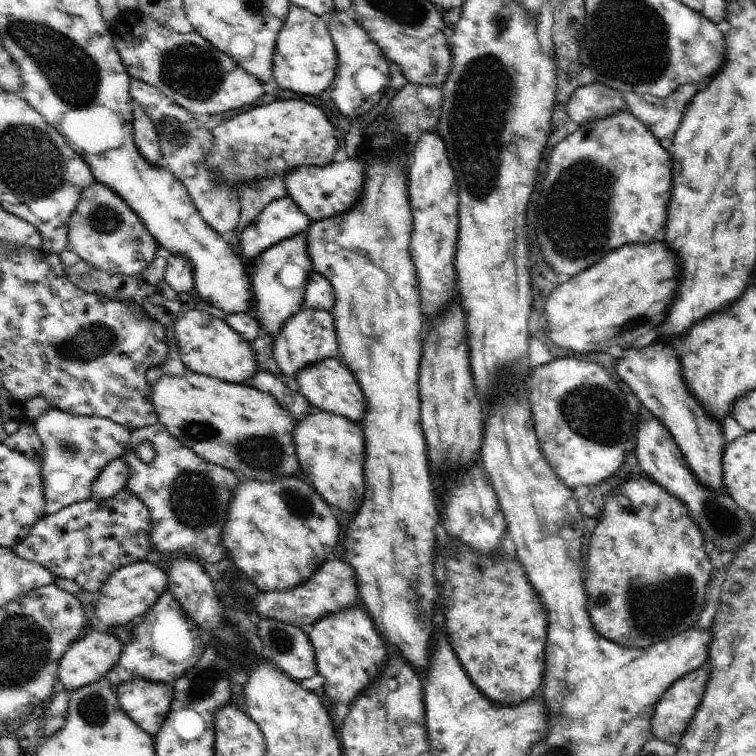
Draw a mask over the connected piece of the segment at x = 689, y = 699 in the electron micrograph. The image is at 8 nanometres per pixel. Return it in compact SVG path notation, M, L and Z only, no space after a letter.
M698 668L674 682L660 698L652 718L652 732L666 744L678 744L706 692L710 672Z

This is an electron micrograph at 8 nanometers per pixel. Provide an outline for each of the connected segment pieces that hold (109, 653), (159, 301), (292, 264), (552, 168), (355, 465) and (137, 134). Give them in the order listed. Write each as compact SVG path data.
M90 632L84 639L78 639L58 662L58 681L62 683L64 690L71 694L87 684L100 680L118 662L123 645L119 638L114 638L107 632Z
M68 248L64 249L59 256L60 260L62 260L64 274L68 276L68 280L70 280L72 284L75 284L78 288L82 288L82 290L86 290L86 292L94 292L94 294L104 296L105 298L118 298L118 300L122 300L123 302L130 300L130 302L138 304L138 307L142 308L142 310L146 310L150 318L153 318L155 321L158 320L158 322L166 328L166 331L169 332L172 354L174 354L174 372L164 372L162 366L160 366L160 368L152 368L147 376L150 391L152 390L152 386L158 382L158 378L167 376L162 374L182 374L182 372L186 374L186 365L178 355L179 351L176 343L178 338L176 332L171 331L174 324L182 318L183 311L179 294L175 290L172 290L172 288L168 286L168 282L164 280L165 268L168 264L167 254L160 250L156 256L154 256L154 260L152 260L140 274L134 274L132 276L118 276L118 274L110 274L110 272L104 272L104 270L96 270L96 268L90 266L90 264L86 264L76 252L72 252L72 250L68 250Z
M300 232L271 246L266 252L262 252L262 256L245 263L254 292L254 308L249 314L257 319L264 333L273 337L302 307L305 286L313 271L312 260L306 248L308 246L306 238L308 238L307 232Z
M629 112L582 124L550 154L546 180L534 208L534 240L538 242L544 262L556 274L574 275L584 272L610 252L626 244L650 244L664 228L666 206L672 196L672 156L652 131Z
M324 411L304 416L292 432L303 477L331 507L344 512L356 512L364 496L364 435L362 427L348 418Z
M141 105L134 108L133 130L133 139L140 154L154 166L161 166L162 153L157 130Z

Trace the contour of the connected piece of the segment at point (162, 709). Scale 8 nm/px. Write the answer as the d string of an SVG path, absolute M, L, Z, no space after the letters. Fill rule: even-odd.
M132 678L117 687L120 708L152 738L160 732L174 700L174 685Z

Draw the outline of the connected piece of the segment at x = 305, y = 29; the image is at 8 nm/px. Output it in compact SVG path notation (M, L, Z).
M289 7L286 22L277 36L272 62L272 76L280 88L314 96L332 87L338 68L338 55L327 24L328 18L319 17L307 8Z

